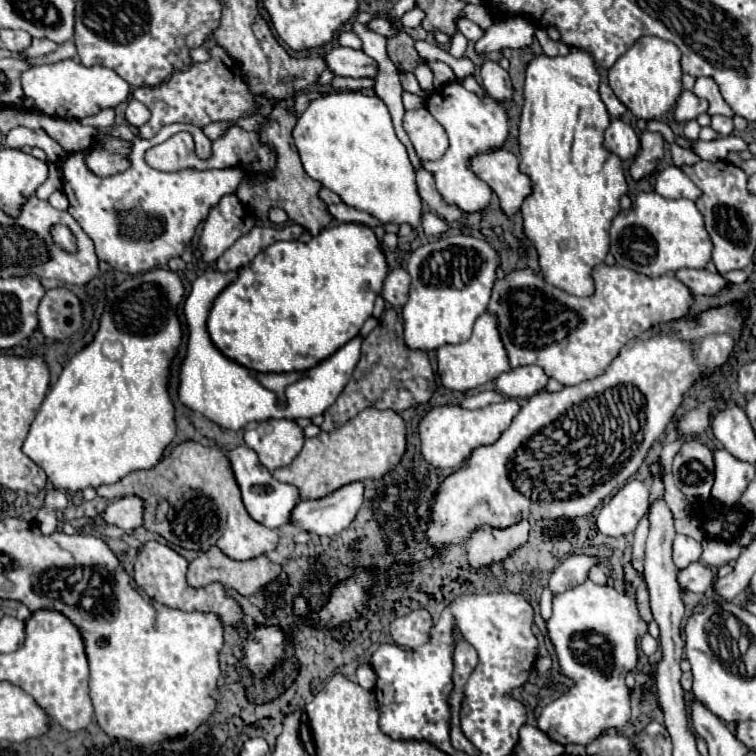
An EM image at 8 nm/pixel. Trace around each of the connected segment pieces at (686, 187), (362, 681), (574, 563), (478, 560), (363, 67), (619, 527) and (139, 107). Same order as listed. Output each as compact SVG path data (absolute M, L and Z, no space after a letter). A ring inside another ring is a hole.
M670 166L656 176L656 192L664 198L688 198L688 200L698 200L702 194L700 188L696 188L696 184L692 184L692 180L676 166Z
M360 664L358 670L356 670L356 674L358 674L358 684L360 684L362 688L368 688L368 690L374 688L374 684L376 684L376 672L374 672L372 666Z
M574 554L574 556L568 556L552 574L548 586L554 594L560 594L568 588L574 588L582 582L588 580L588 572L594 568L594 566L600 566L600 558L598 556L588 556L588 554Z
M520 520L508 528L478 528L468 542L470 566L482 568L496 560L502 560L508 556L508 552L516 550L520 544L524 544L524 540L528 540L528 528L528 520Z
M334 46L326 52L322 52L322 58L328 64L328 70L336 76L350 76L350 78L372 76L372 78L376 78L376 62L370 56L366 56L362 50Z
M628 480L608 504L602 506L596 526L606 536L622 536L636 530L648 512L648 488L640 480Z
M132 98L128 102L128 108L126 108L126 120L128 120L128 124L140 128L148 118L150 118L150 110L142 102L138 102L138 100Z

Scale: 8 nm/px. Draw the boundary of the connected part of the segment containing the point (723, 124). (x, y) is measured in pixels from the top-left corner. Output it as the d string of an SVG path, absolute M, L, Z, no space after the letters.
M712 116L712 128L722 134L722 136L728 136L734 126L732 126L732 118L730 116Z

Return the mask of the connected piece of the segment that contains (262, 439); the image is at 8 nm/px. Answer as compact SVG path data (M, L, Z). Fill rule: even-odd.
M264 420L244 430L244 442L272 472L288 466L304 446L304 432L294 420Z

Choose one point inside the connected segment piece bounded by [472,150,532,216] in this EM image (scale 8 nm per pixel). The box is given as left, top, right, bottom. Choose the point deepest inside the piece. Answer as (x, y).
(500, 170)

